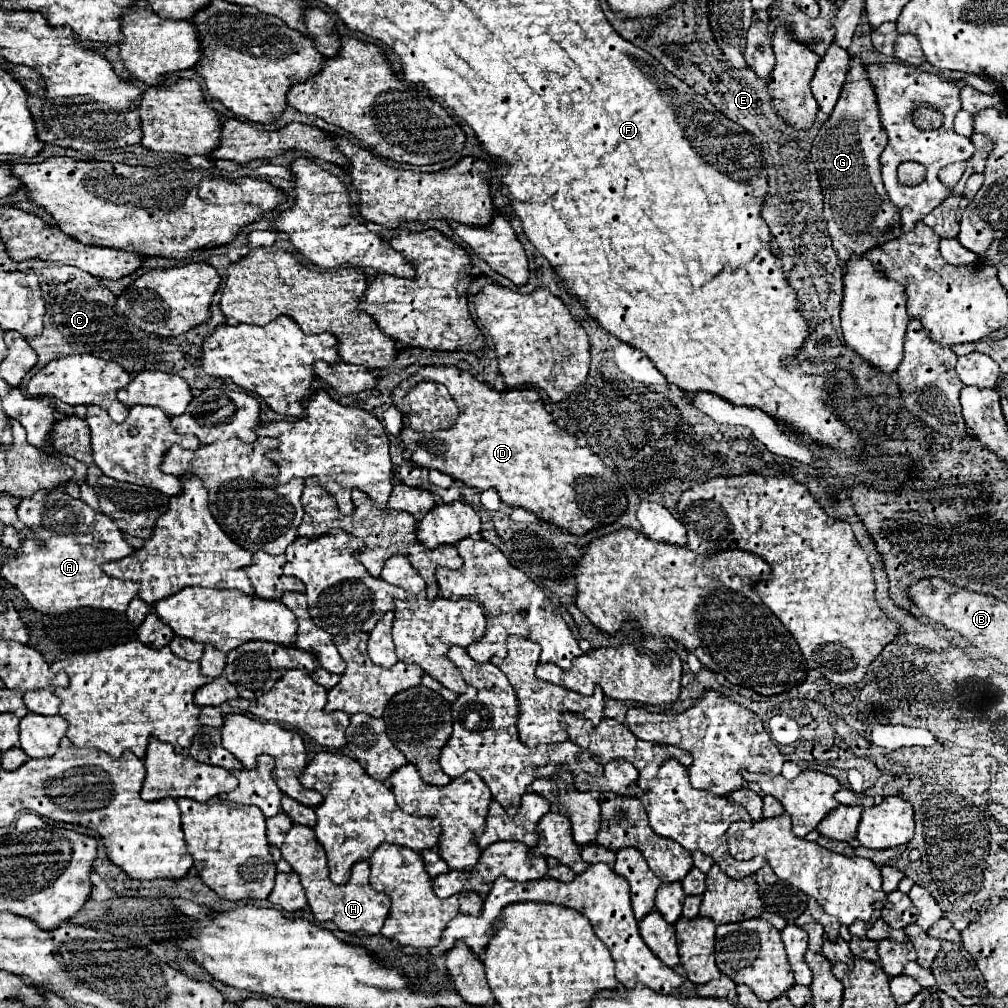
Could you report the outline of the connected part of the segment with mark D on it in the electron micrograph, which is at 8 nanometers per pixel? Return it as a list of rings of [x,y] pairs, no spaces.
[[[424,367],[418,375],[412,377],[412,383],[418,381],[458,385],[460,417],[454,427],[430,435],[416,433],[408,427],[402,429],[400,437],[404,441],[404,447],[412,451],[412,461],[416,465],[446,473],[452,479],[458,479],[468,487],[476,487],[480,491],[496,489],[506,505],[522,507],[538,515],[538,519],[554,523],[556,527],[562,527],[572,535],[586,535],[592,529],[612,525],[628,509],[626,491],[618,483],[614,471],[608,469],[604,461],[588,447],[578,447],[576,437],[568,435],[566,429],[560,429],[552,421],[536,389],[508,389],[500,393],[496,389],[490,389],[486,383],[476,381],[472,375],[458,371],[456,367]]]

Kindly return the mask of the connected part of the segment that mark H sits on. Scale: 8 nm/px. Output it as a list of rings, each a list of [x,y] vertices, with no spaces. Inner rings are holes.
[[[294,825],[282,847],[282,857],[292,865],[292,869],[298,873],[300,883],[306,891],[308,905],[312,909],[312,915],[316,921],[332,921],[340,931],[346,933],[362,933],[362,935],[378,935],[386,917],[390,915],[390,897],[386,893],[378,893],[370,887],[370,865],[368,861],[360,861],[352,869],[352,877],[346,885],[332,885],[328,881],[328,865],[326,865],[326,853],[324,847],[314,837],[314,829],[304,825]]]

